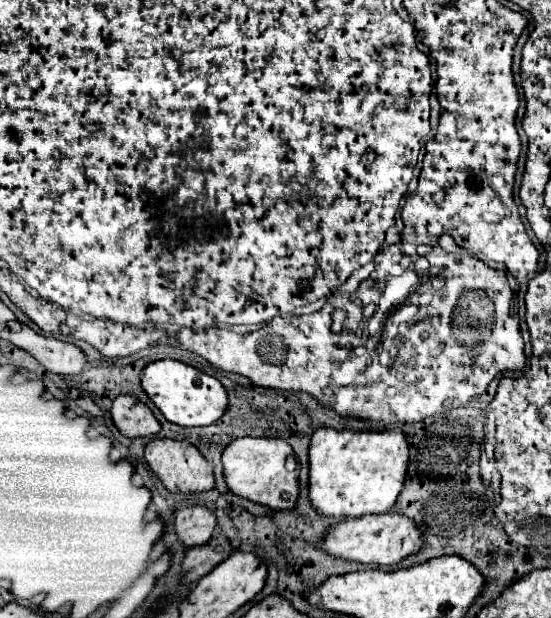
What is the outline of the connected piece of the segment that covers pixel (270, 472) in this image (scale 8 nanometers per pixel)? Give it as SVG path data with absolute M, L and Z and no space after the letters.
M237 438L223 452L229 490L273 510L293 510L299 498L299 474L293 448L281 438Z

